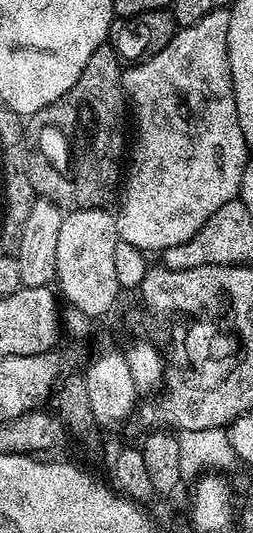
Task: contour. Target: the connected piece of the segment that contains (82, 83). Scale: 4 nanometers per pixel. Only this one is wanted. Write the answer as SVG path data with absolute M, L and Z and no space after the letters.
M105 43L89 55L85 71L61 99L26 118L23 127L25 181L34 192L35 189L39 192L36 194L42 200L52 201L64 211L101 209L116 200L125 163L125 111L129 103L123 89L124 72L113 47Z

